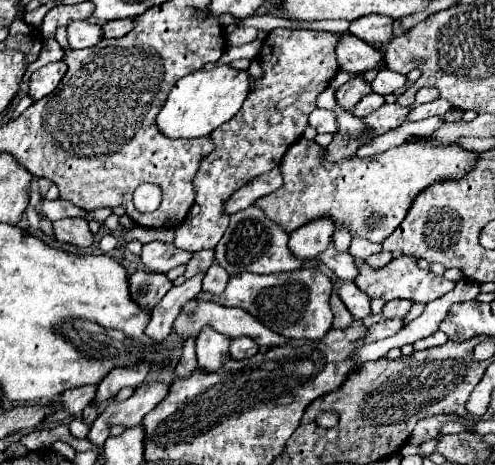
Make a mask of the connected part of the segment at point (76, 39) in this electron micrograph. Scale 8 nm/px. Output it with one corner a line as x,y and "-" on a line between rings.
87,20
71,22
67,26
67,36
69,36
71,48
89,48
89,46
95,46
103,38
103,28

